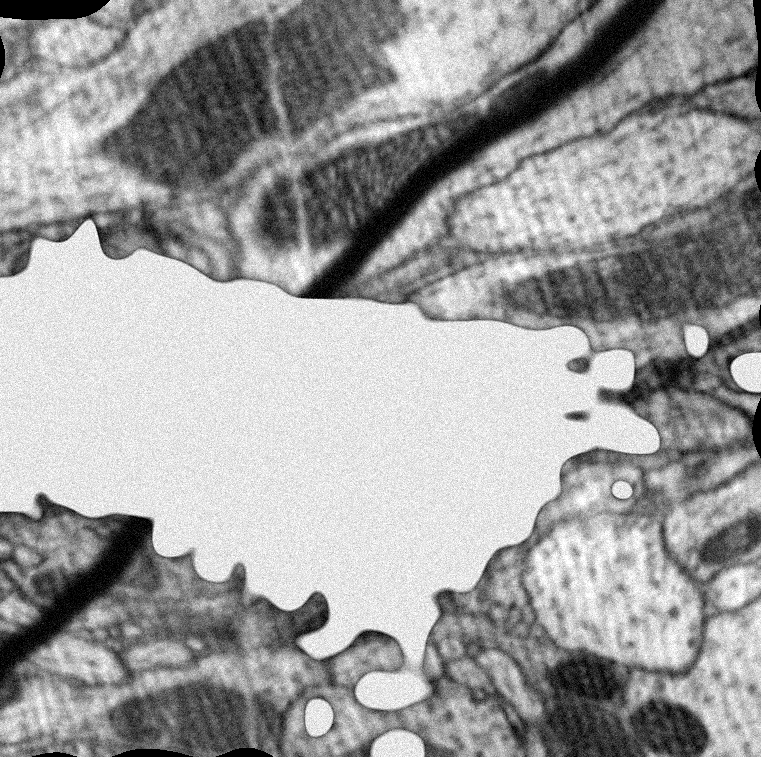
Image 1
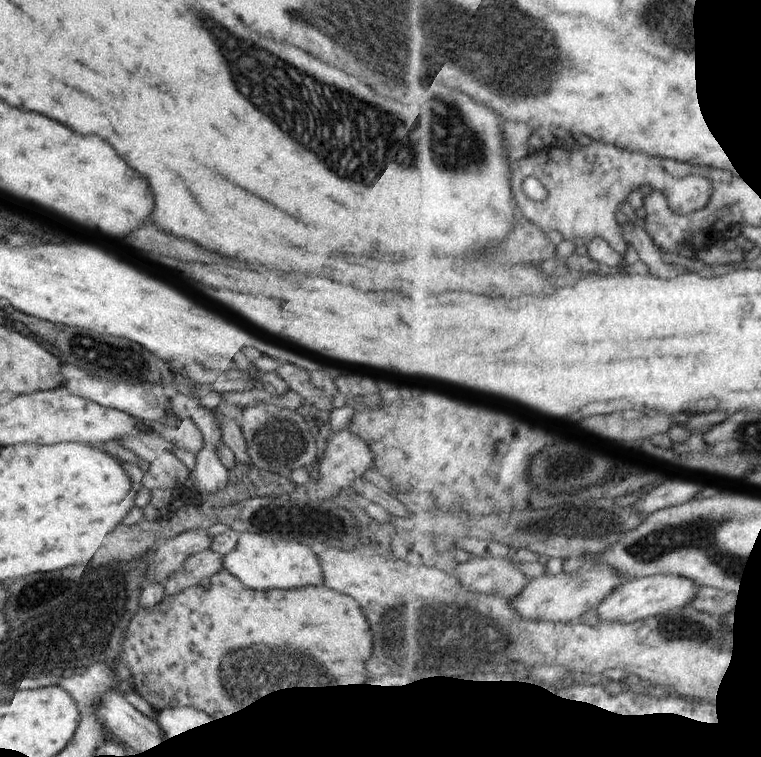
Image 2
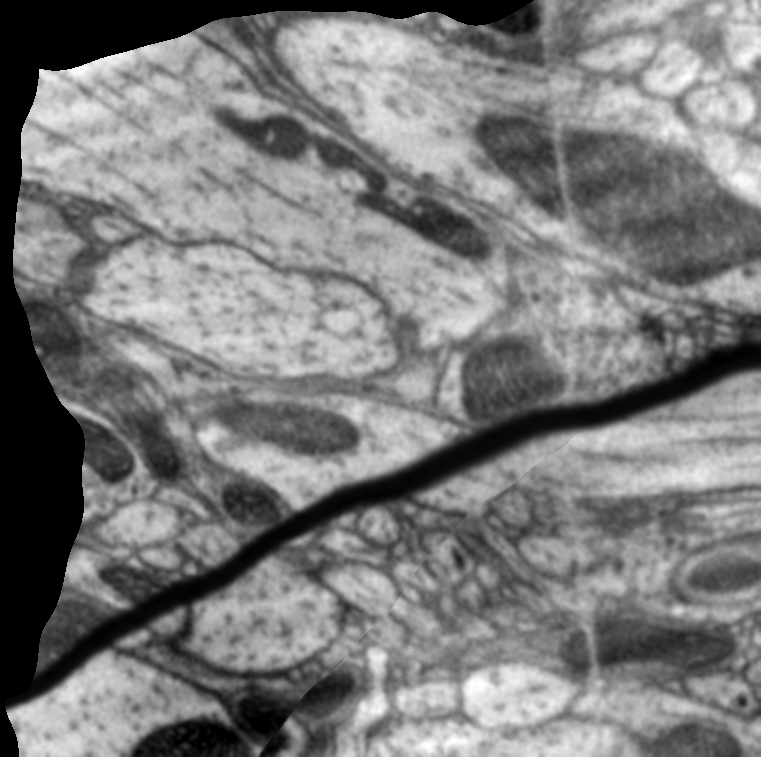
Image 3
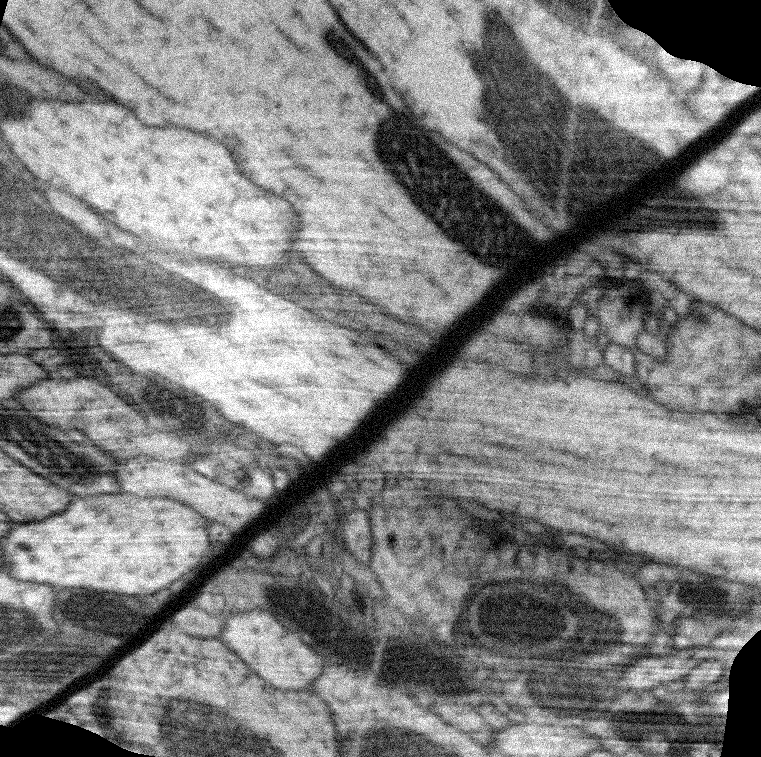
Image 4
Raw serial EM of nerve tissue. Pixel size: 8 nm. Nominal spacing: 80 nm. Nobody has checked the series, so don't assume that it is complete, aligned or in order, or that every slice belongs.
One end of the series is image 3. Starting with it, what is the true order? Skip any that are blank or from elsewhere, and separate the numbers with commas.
3, 4, 1, 2

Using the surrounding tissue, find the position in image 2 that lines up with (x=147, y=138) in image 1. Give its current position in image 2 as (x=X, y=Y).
(x=557, y=65)

